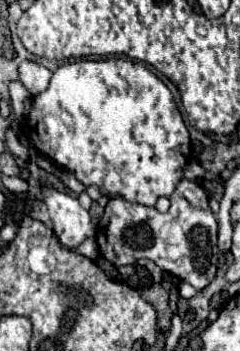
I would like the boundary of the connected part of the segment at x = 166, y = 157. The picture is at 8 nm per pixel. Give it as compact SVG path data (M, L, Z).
M83 59L61 65L53 73L49 87L33 97L25 133L39 153L69 169L85 187L97 185L105 193L149 207L153 207L159 197L173 193L175 185L183 179L183 167L189 157L189 131L185 129L171 91L153 71L125 59Z

